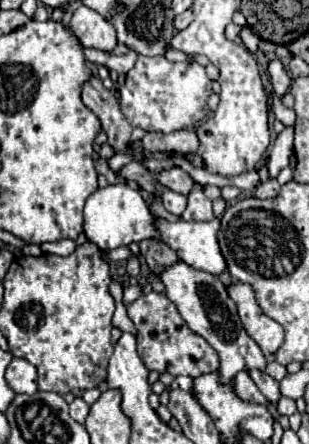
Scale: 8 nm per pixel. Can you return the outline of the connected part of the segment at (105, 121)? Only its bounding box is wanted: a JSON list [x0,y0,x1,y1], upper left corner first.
[82,77,132,153]

